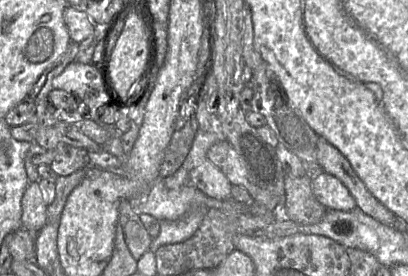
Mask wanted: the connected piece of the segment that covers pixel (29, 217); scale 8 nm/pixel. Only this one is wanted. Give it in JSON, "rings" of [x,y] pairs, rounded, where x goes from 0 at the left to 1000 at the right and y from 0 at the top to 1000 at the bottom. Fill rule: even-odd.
{"rings":[[[74,659],[51,725],[51,826],[91,848],[115,808],[115,754],[93,659]]]}

